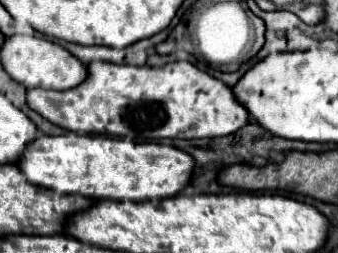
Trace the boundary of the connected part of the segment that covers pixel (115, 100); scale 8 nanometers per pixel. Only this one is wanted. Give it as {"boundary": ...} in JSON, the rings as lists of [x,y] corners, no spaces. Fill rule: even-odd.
{"boundary":[[[91,61],[87,77],[67,91],[27,89],[27,105],[53,125],[81,135],[113,135],[129,141],[201,139],[231,135],[249,121],[247,111],[233,99],[231,87],[189,61],[163,67],[135,67]]]}

